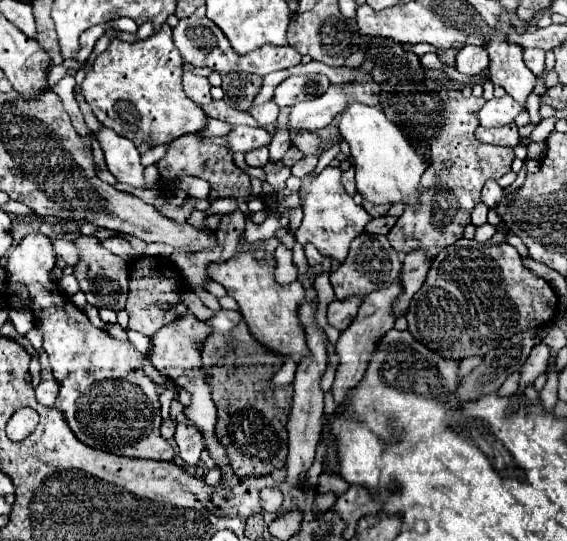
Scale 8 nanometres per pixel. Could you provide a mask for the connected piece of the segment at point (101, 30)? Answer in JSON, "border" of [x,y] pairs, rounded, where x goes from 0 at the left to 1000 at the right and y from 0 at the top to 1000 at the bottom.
{"border":[[[182,41],[182,44],[164,48],[164,52],[157,52],[153,59],[143,63],[143,85],[139,85],[139,96],[136,96],[136,104],[132,104],[132,111],[139,115],[139,126],[150,122],[157,100],[164,96],[168,78],[171,78],[171,74],[175,74],[175,70],[192,55],[192,52],[196,52],[196,41]]]}

